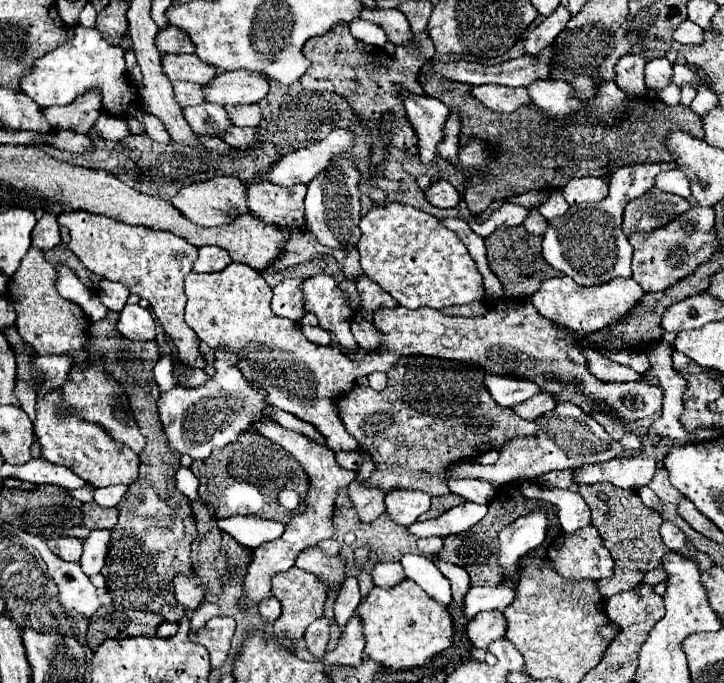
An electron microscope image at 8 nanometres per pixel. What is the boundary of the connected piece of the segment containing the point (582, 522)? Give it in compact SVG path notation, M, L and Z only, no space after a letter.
M522 480L520 483L521 493L525 493L528 499L549 501L559 507L557 517L565 533L573 533L591 523L589 507L575 491L542 486L534 480Z

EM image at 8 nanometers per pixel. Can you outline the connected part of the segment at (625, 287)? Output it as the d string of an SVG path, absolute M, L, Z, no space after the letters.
M555 277L547 279L541 289L531 295L531 303L545 319L553 321L559 327L579 333L593 333L609 323L621 321L643 293L645 291L633 279L613 279L611 283L601 283L597 287L583 287L577 285L571 277Z

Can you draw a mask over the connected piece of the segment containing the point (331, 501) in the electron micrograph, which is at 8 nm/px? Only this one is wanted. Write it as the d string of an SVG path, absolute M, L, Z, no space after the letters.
M261 419L259 423L255 423L251 427L251 431L257 431L261 435L265 435L269 441L281 445L285 451L289 451L297 461L299 465L305 469L307 477L309 477L309 493L305 497L305 511L295 515L287 527L285 527L285 533L271 541L271 543L263 543L259 545L259 549L253 549L253 561L247 569L247 577L245 577L245 595L249 599L249 603L257 603L265 597L271 597L271 589L269 589L269 581L275 573L279 571L287 571L289 567L293 567L297 555L307 549L307 547L313 547L317 545L319 541L323 539L329 539L333 535L333 509L335 509L335 499L337 499L337 493L339 489L345 489L349 487L349 483L353 481L355 473L357 471L351 471L351 469L343 469L337 461L335 461L335 453L331 449L325 449L317 443L313 443L311 439L295 433L295 431L289 431L289 429L283 429L279 423L271 421L271 419Z

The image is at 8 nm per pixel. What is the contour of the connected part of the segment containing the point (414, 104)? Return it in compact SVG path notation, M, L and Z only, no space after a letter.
M407 89L399 93L399 99L403 101L405 111L419 135L421 161L425 165L431 165L433 159L437 157L435 145L443 137L443 123L449 115L449 109L435 97L407 93Z

